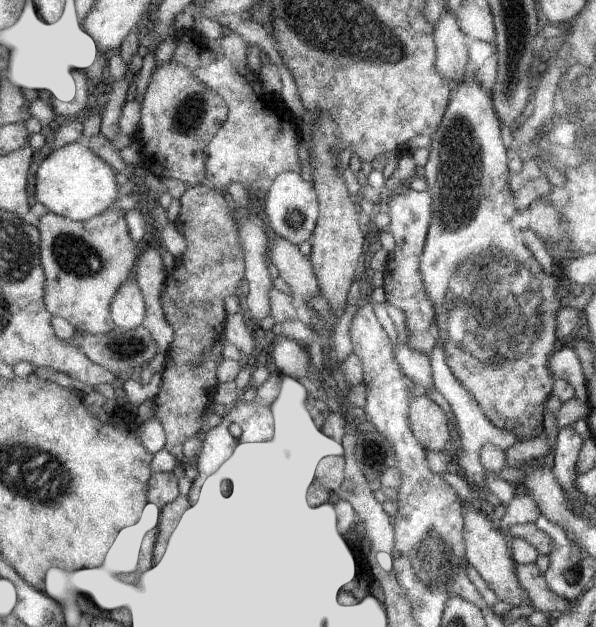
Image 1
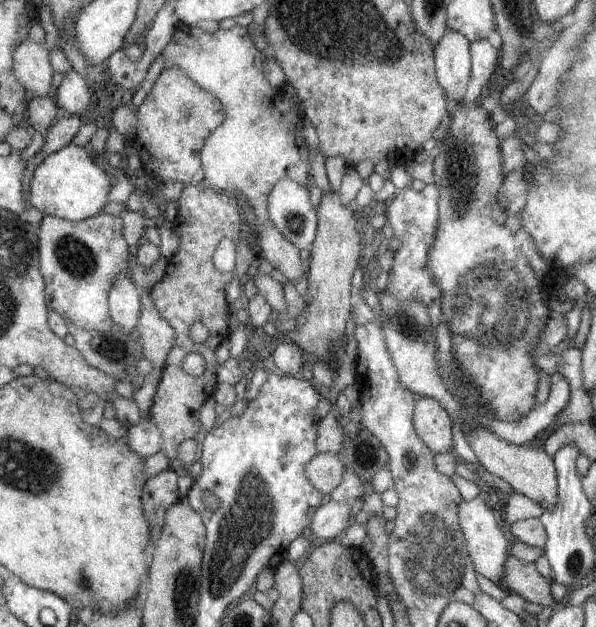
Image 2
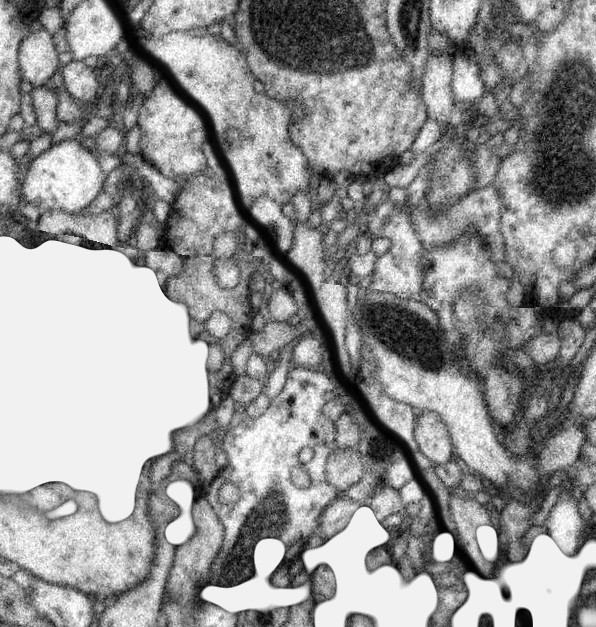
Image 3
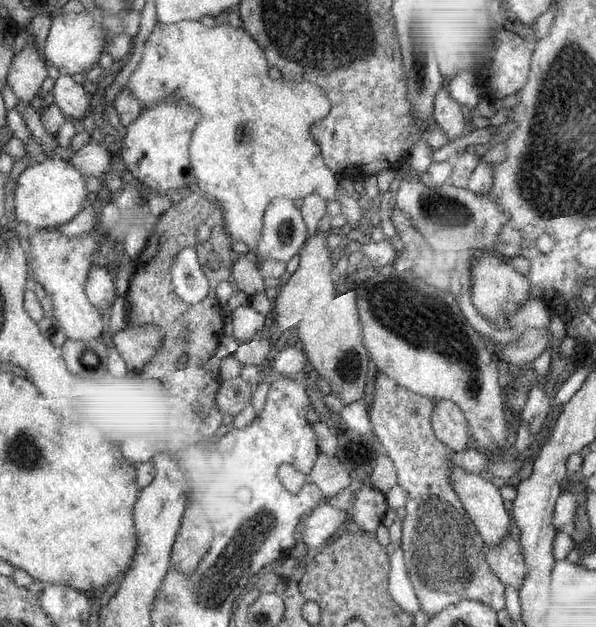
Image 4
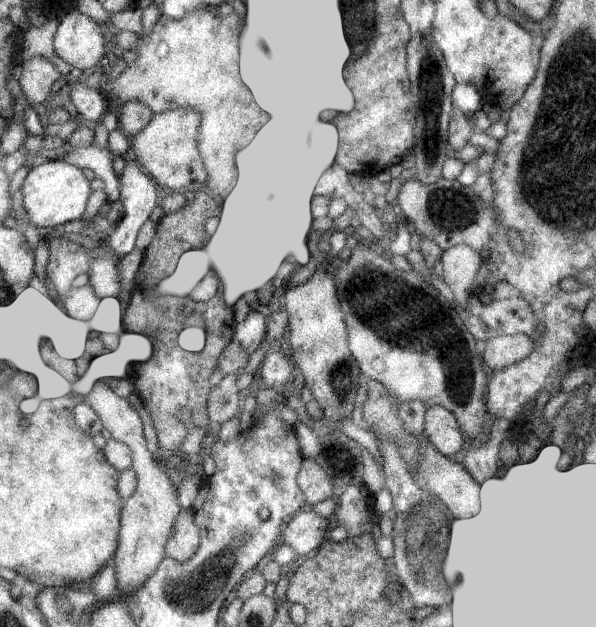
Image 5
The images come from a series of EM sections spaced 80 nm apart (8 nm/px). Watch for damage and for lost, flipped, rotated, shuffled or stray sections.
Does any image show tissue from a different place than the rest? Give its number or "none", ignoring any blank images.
none

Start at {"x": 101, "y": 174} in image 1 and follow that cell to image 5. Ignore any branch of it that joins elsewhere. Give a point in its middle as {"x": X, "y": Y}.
{"x": 56, "y": 193}

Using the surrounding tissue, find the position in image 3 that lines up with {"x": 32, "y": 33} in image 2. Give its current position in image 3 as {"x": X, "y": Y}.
{"x": 36, "y": 22}

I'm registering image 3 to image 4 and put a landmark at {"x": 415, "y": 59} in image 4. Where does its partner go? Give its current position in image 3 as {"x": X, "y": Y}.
{"x": 406, "y": 61}

